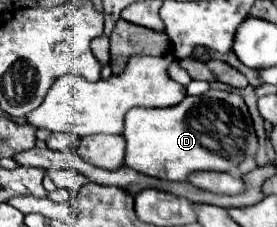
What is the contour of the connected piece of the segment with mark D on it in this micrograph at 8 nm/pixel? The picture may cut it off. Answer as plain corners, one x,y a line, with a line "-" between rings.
210,89
208,93
198,97
186,97
180,105
166,109
134,107
126,113
122,135
126,139
126,165
144,175
168,181
188,181
188,175
196,171
232,171
246,157
256,157
258,151
256,131
244,99
232,91
216,89

